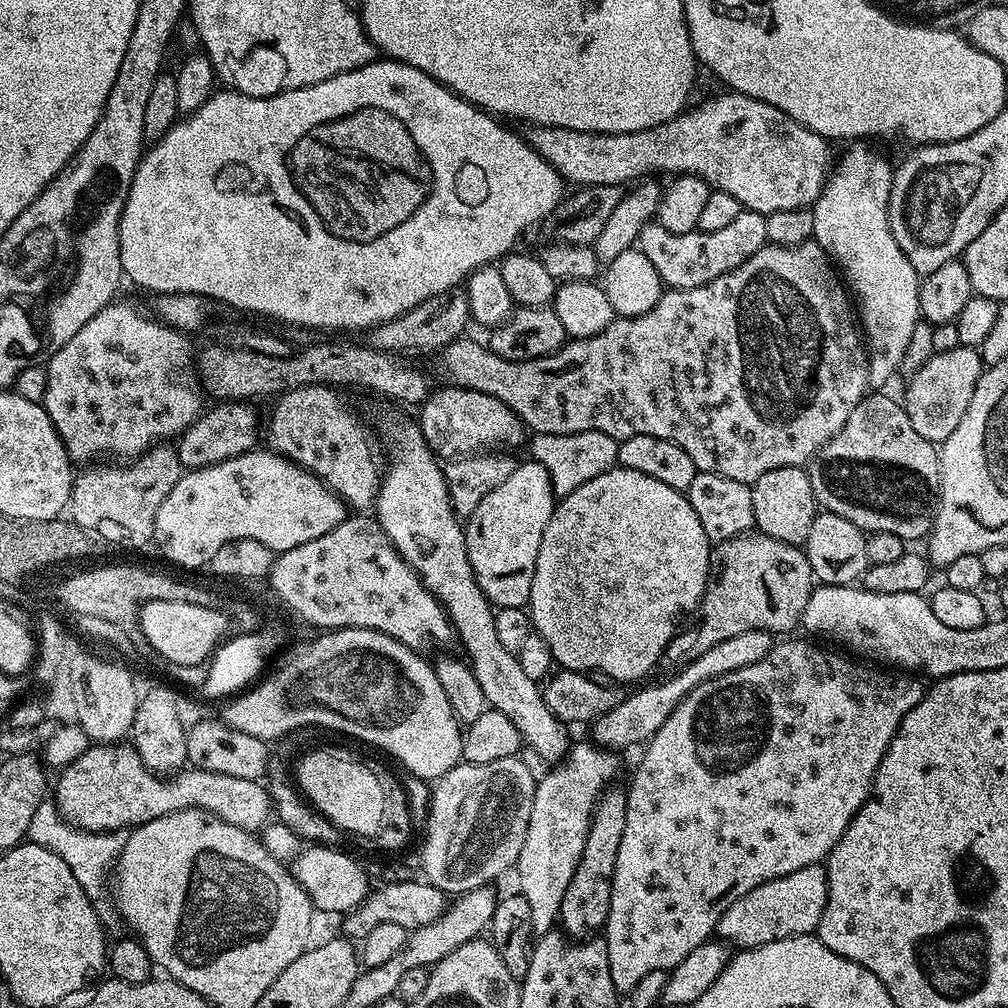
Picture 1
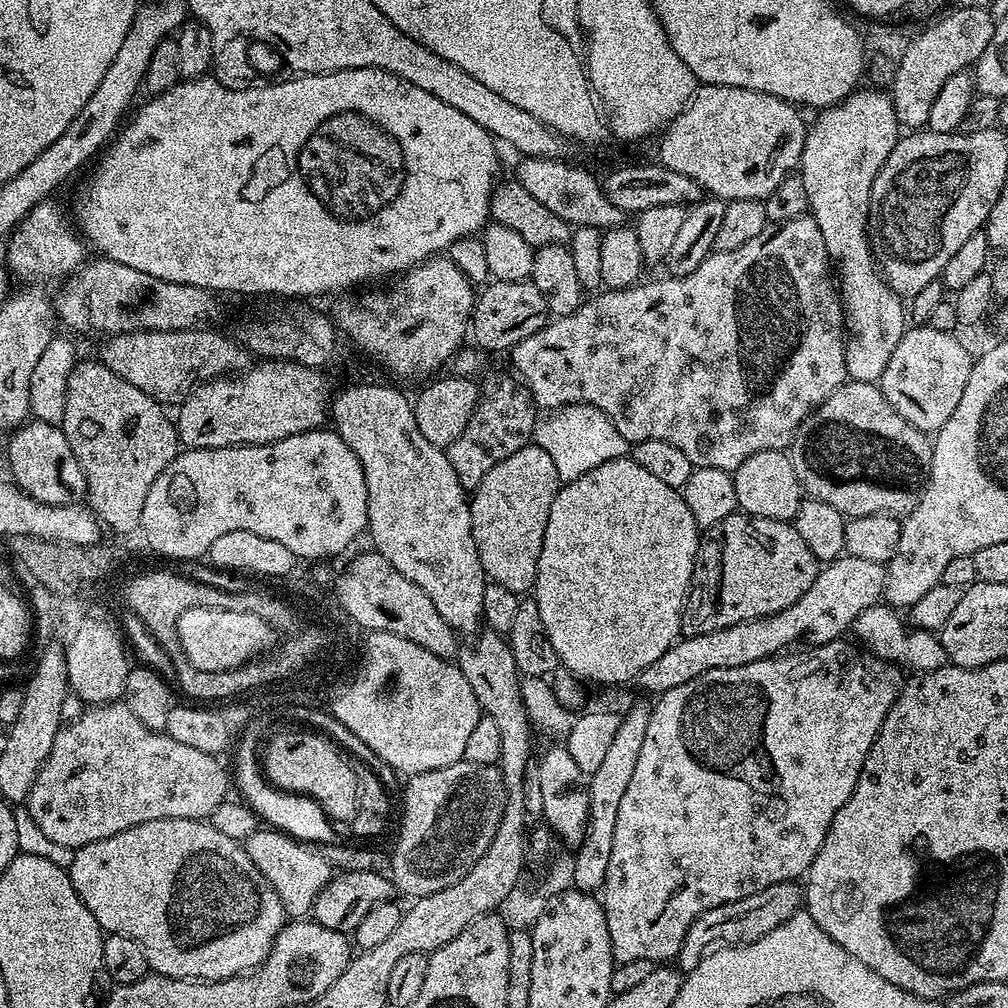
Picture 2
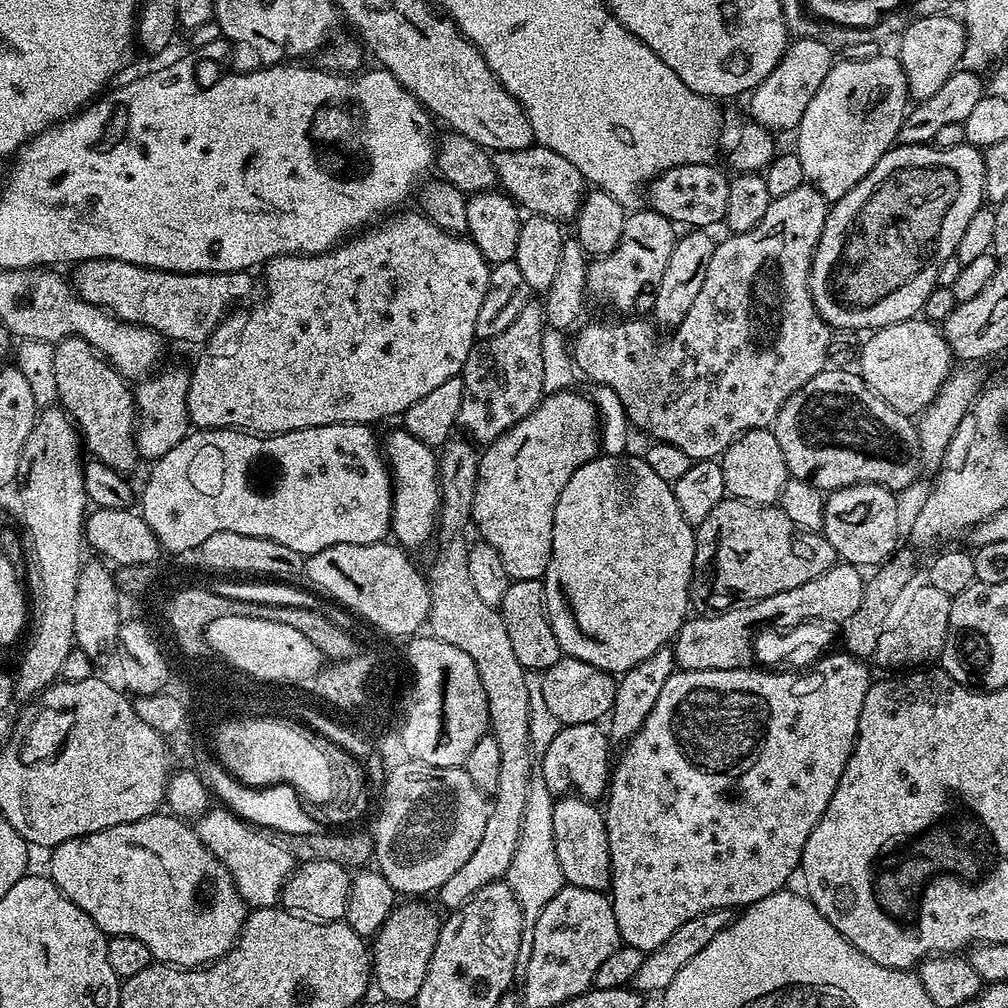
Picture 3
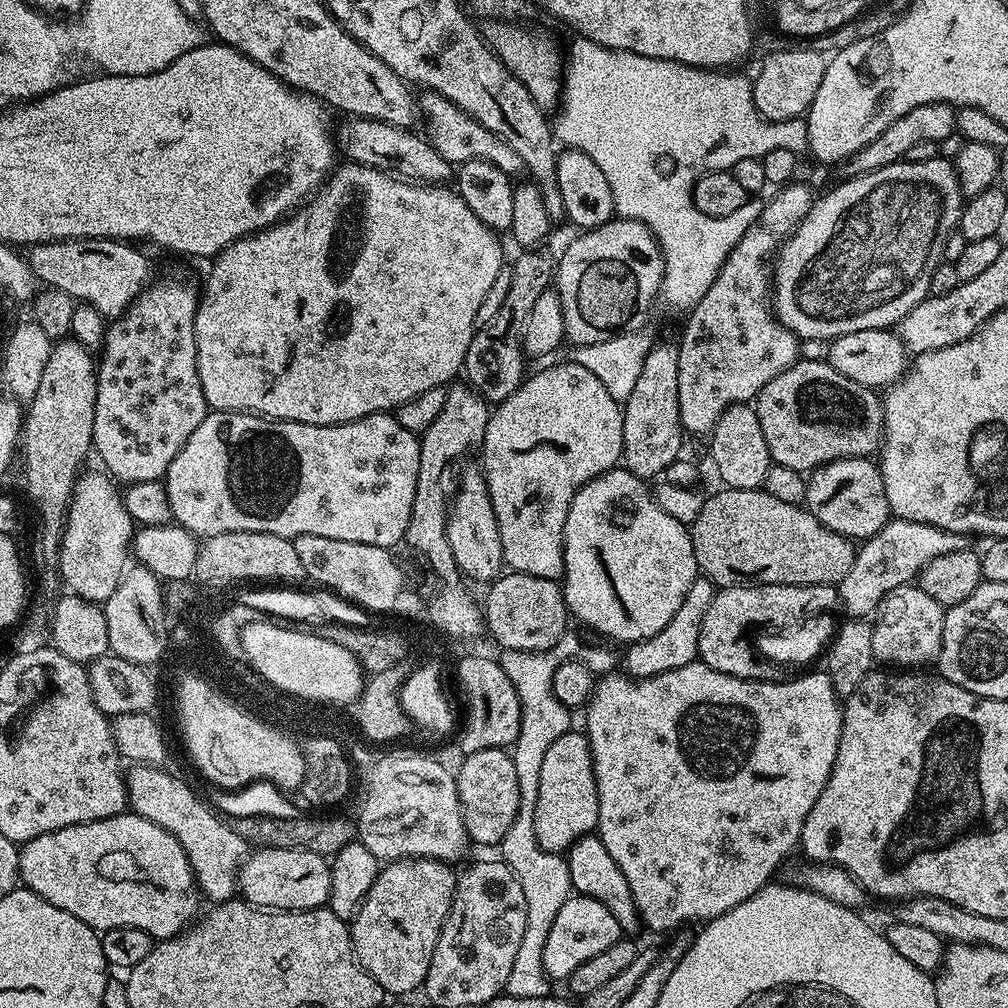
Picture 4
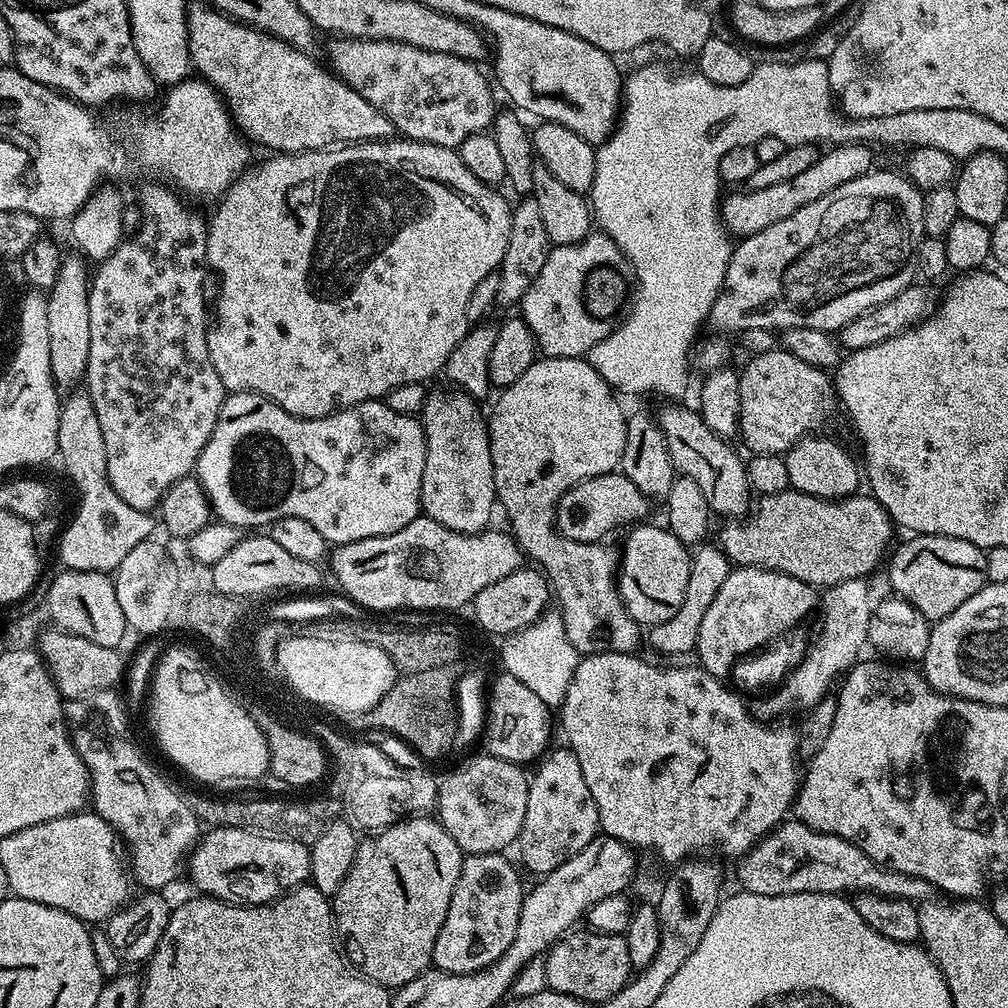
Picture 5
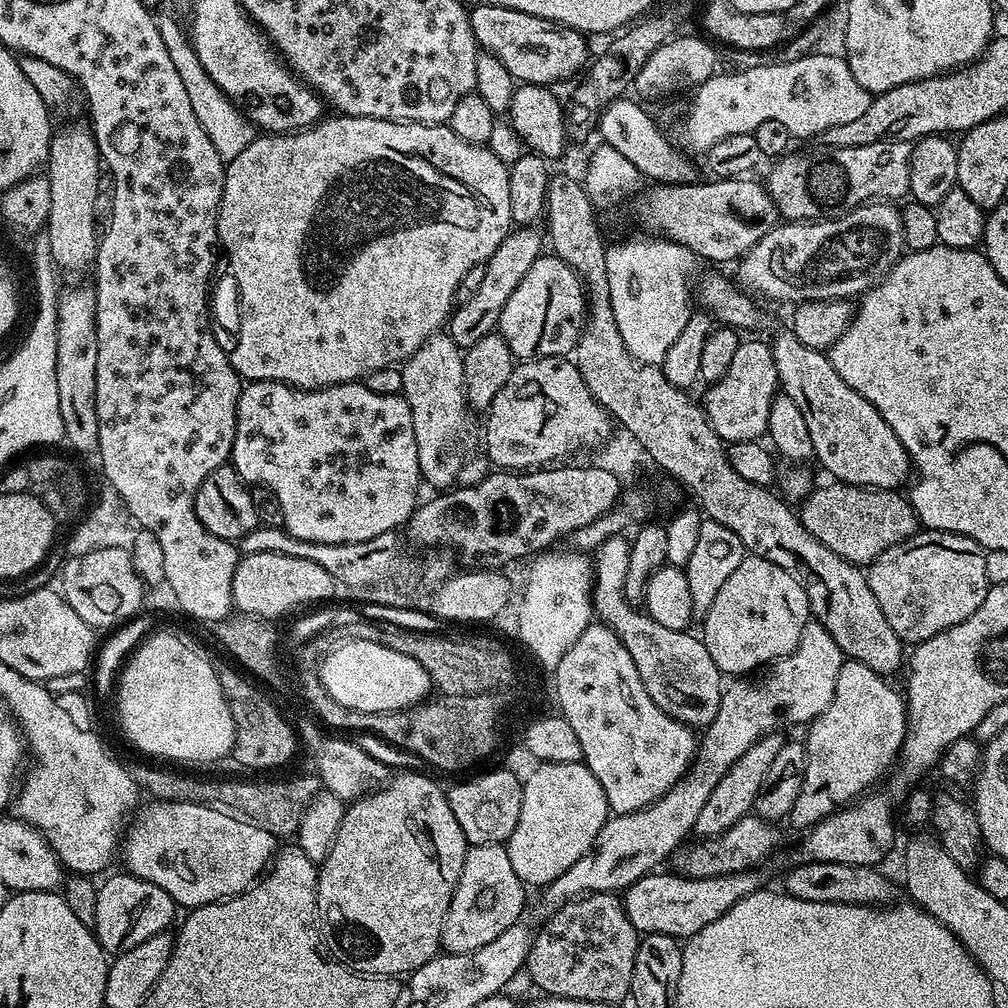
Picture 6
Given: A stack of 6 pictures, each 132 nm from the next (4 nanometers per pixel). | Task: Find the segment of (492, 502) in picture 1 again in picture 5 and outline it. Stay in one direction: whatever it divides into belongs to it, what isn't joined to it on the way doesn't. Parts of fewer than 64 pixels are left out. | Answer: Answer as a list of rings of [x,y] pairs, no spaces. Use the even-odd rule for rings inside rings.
[[[549,356],[547,358],[538,358],[530,366],[530,370],[526,370],[526,374],[522,374],[522,378],[518,378],[518,382],[514,382],[510,387],[503,389],[499,393],[500,396],[496,400],[496,405],[492,408],[492,416],[487,417],[488,421],[488,437],[490,438],[490,454],[492,455],[492,465],[494,466],[494,486],[496,487],[496,499],[499,507],[504,507],[504,512],[508,515],[507,527],[510,529],[510,535],[525,557],[539,571],[543,572],[550,585],[551,595],[560,605],[558,611],[562,622],[566,626],[566,638],[570,638],[570,646],[574,646],[574,650],[584,656],[593,656],[599,652],[631,652],[637,651],[636,647],[642,644],[642,628],[636,623],[636,620],[624,605],[624,599],[620,597],[620,589],[618,587],[618,552],[612,548],[607,548],[607,543],[597,542],[595,544],[576,544],[570,538],[566,538],[558,531],[556,527],[556,506],[560,503],[560,499],[566,494],[566,490],[573,488],[575,484],[582,483],[583,480],[589,480],[595,476],[601,476],[607,472],[615,472],[620,468],[620,459],[624,453],[626,446],[626,430],[628,429],[628,421],[626,412],[620,409],[617,393],[602,378],[602,374],[598,374],[598,370],[594,370],[594,366],[589,364],[587,359],[571,356],[570,358],[562,358],[561,356]]]

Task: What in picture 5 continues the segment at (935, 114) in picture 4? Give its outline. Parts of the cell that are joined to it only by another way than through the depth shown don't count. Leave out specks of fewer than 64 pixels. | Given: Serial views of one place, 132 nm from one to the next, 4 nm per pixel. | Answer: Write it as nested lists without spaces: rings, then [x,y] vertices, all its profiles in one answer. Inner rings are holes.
[[[845,142],[842,144],[838,144],[832,147],[829,147],[827,150],[828,153],[824,153],[817,157],[817,160],[814,162],[814,166],[810,166],[807,170],[802,174],[797,174],[795,178],[790,178],[786,182],[778,182],[778,186],[765,186],[762,190],[754,190],[753,192],[749,192],[747,190],[732,190],[728,197],[723,197],[722,200],[722,219],[724,221],[725,228],[728,229],[729,233],[733,237],[743,238],[745,236],[749,236],[750,234],[758,234],[758,230],[766,230],[766,226],[774,226],[774,222],[782,222],[782,218],[790,218],[790,214],[794,214],[794,210],[802,210],[802,206],[810,206],[810,202],[818,202],[818,198],[822,198],[826,194],[830,194],[830,190],[838,190],[838,186],[846,186],[846,182],[850,182],[854,178],[862,178],[868,172],[873,171],[874,164],[872,164],[872,152],[867,148],[864,144],[852,144],[853,142]]]

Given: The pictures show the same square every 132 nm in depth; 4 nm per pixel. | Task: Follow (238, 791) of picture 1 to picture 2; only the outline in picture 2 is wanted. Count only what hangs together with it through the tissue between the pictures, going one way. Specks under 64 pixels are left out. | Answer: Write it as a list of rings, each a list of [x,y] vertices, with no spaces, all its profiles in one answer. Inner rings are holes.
[[[113,702],[110,704],[97,704],[85,707],[84,712],[78,719],[65,723],[58,730],[54,738],[54,746],[50,746],[48,760],[42,766],[34,786],[30,790],[26,801],[26,811],[34,822],[38,822],[38,830],[46,834],[52,841],[58,842],[62,846],[73,850],[86,846],[90,842],[98,842],[102,838],[110,838],[127,828],[138,826],[142,822],[154,822],[162,818],[186,818],[187,820],[204,820],[211,817],[212,812],[224,801],[229,799],[228,786],[230,790],[230,772],[220,765],[221,761],[217,757],[206,754],[202,750],[194,750],[194,746],[186,746],[186,742],[178,742],[173,736],[169,736],[167,731],[146,727],[142,721],[130,710],[127,703]]]

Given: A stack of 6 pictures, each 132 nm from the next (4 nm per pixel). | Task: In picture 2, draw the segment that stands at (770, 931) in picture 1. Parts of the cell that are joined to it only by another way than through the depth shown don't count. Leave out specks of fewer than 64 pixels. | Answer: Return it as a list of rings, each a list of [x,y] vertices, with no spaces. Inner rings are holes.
[[[796,882],[766,886],[766,890],[758,890],[758,894],[746,894],[746,898],[738,898],[738,902],[726,902],[722,906],[708,908],[686,930],[686,938],[682,938],[682,946],[674,958],[675,963],[681,973],[690,973],[711,952],[758,942],[758,938],[789,920],[801,908],[802,888]]]

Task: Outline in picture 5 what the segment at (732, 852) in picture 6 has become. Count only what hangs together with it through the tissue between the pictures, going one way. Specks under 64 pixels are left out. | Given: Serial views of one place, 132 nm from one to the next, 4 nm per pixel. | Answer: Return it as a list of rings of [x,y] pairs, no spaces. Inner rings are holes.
[[[795,818],[785,819],[783,824],[761,838],[748,853],[739,857],[737,864],[740,864],[736,868],[736,876],[740,879],[739,887],[754,894],[785,896],[803,892],[873,892],[879,896],[913,902],[931,900],[934,896],[930,882],[883,868],[878,862],[874,862],[874,858],[870,858],[870,854],[858,850],[854,842],[814,830]]]

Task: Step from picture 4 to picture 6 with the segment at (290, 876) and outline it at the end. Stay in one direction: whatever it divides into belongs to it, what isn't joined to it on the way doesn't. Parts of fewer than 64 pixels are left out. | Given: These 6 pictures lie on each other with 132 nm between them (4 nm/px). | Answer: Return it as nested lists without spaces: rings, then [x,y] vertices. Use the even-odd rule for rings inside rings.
[[[156,800],[148,803],[152,804],[145,803],[131,817],[132,825],[131,820],[127,825],[122,840],[122,860],[124,856],[124,864],[128,867],[125,869],[131,875],[162,886],[162,890],[166,890],[166,894],[170,894],[172,901],[181,909],[200,908],[204,904],[215,904],[217,900],[227,900],[229,896],[239,896],[256,883],[278,851],[277,837],[223,807],[192,804],[188,800]]]

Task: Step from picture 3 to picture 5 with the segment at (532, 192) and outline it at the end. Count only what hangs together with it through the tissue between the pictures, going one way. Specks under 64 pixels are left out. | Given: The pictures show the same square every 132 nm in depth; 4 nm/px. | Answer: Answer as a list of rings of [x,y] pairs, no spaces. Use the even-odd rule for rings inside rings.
[[[329,40],[332,41],[328,44],[327,63],[331,71],[354,90],[358,90],[358,94],[362,94],[362,98],[366,98],[370,106],[382,110],[382,114],[390,118],[401,137],[430,142],[434,146],[459,149],[460,144],[466,142],[466,138],[479,136],[491,129],[498,105],[488,97],[492,88],[488,85],[487,78],[476,69],[479,67],[473,61],[442,52],[431,52],[398,40]]]

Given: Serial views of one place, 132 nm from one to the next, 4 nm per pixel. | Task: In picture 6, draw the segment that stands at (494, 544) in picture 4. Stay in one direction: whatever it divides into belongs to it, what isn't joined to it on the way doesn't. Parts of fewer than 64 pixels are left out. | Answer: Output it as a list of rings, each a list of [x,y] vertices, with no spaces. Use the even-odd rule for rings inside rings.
[[[437,334],[430,337],[411,358],[404,361],[400,373],[402,395],[414,418],[414,442],[418,442],[418,462],[423,483],[433,484],[436,490],[451,489],[457,483],[456,475],[463,470],[472,447],[478,444],[478,424],[476,428],[476,420],[472,417],[474,412],[464,390],[464,352],[448,335]]]

